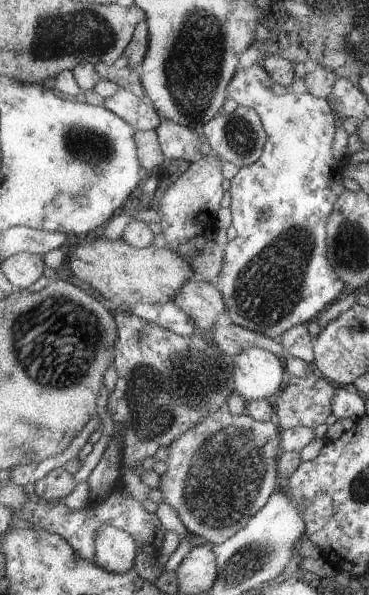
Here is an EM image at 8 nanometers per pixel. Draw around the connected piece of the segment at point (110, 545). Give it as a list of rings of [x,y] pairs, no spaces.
[[[103,525],[95,537],[95,564],[112,573],[128,573],[139,554],[136,540],[119,527]]]

